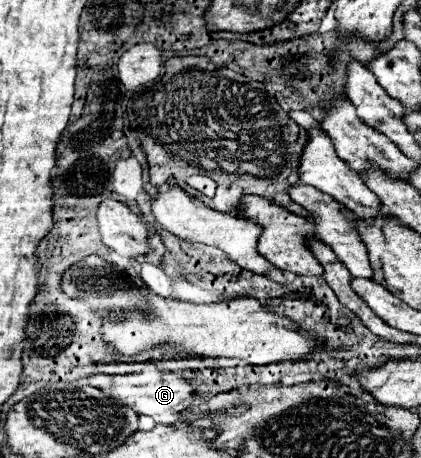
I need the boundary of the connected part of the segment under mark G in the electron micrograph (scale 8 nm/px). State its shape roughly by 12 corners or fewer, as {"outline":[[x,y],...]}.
{"outline":[[156,366],[90,386],[158,424],[184,422],[194,386]]}

